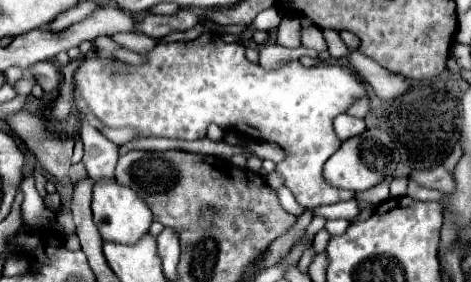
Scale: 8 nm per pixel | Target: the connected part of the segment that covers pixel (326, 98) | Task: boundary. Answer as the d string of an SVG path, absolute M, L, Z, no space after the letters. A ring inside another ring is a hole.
M203 33L187 43L159 43L145 53L145 59L147 61L143 65L125 65L125 71L119 71L119 65L113 59L101 55L89 55L79 65L75 73L75 91L79 91L89 113L93 113L105 127L131 127L137 131L139 139L203 139L207 135L207 127L215 123L221 129L239 131L237 135L241 137L281 145L287 151L287 159L277 167L277 173L283 175L285 187L291 189L303 207L319 207L353 199L355 193L331 189L321 177L323 163L341 145L333 131L333 119L357 101L357 97L365 97L365 83L347 67L329 63L305 67L299 61L285 61L275 69L265 69L245 57L243 43L225 43L213 33Z

